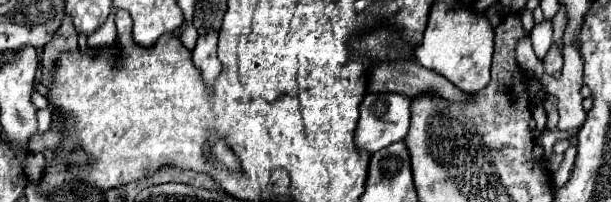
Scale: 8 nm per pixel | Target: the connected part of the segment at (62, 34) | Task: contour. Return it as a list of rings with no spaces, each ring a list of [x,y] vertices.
[[[69,17],[63,19],[63,25],[57,29],[57,33],[53,35],[53,39],[45,45],[43,49],[43,59],[41,59],[41,83],[47,87],[51,83],[51,69],[55,59],[59,57],[59,53],[75,49],[77,47],[77,31],[73,27],[73,21]]]

